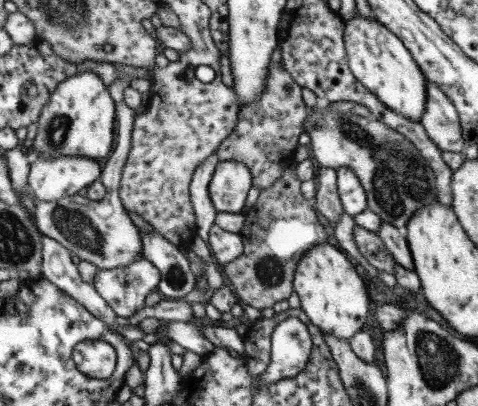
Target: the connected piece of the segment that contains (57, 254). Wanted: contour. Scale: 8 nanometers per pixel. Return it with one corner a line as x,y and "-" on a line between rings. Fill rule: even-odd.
44,235
41,239
41,277
52,282
52,285
82,305
96,319
106,323
110,329
115,331
115,334
119,335
119,338
125,341
129,349
131,342
124,339
117,331
118,325
113,324
116,315
108,303
96,294
93,284
81,281
67,249

